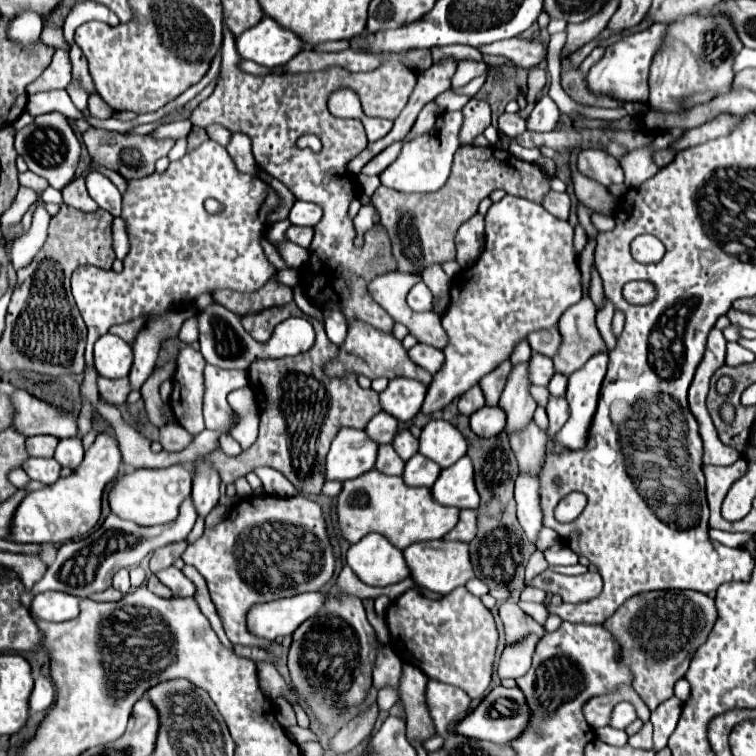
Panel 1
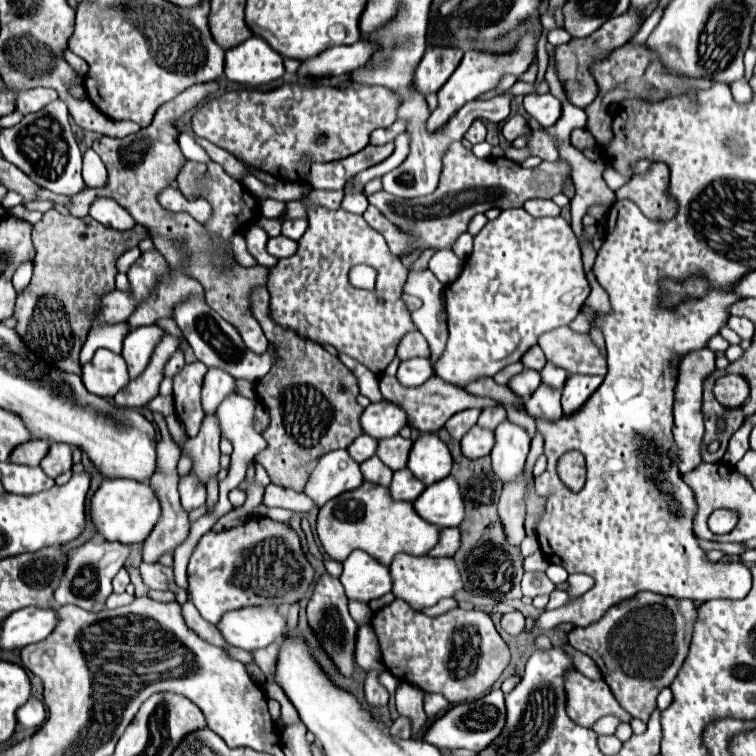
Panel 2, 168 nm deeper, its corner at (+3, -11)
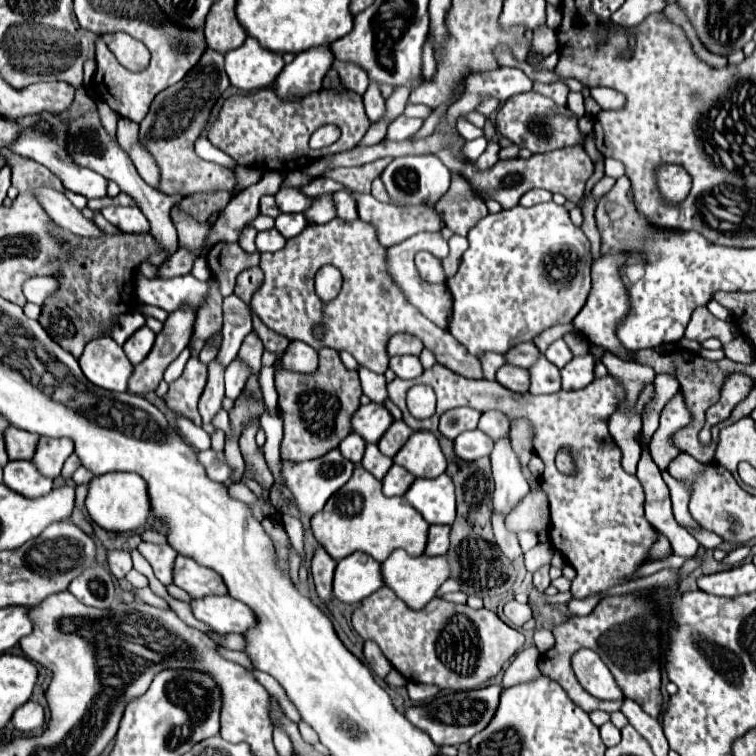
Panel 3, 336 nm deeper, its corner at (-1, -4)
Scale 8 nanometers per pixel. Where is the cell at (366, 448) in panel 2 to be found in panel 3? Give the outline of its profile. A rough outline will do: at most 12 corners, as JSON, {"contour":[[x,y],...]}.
{"contour":[[357,433],[339,443],[345,459],[359,465],[365,441]]}

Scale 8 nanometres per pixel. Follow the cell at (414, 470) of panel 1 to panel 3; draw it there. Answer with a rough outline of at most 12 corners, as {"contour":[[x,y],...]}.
{"contour":[[393,465],[383,477],[383,495],[403,495],[415,481],[407,469]]}

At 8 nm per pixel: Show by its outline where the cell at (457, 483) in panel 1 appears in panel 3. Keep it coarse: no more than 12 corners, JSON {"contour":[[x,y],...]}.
{"contour":[[445,473],[415,479],[405,499],[429,525],[455,521]]}

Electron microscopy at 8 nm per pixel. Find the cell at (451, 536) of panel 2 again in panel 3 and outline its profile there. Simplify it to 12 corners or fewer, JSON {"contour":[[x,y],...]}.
{"contour":[[431,525],[425,555],[445,555],[449,527]]}

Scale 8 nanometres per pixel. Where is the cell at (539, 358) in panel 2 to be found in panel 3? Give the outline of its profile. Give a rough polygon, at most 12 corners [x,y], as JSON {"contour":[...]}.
{"contour":[[519,343],[505,353],[509,365],[533,365],[539,349]]}

